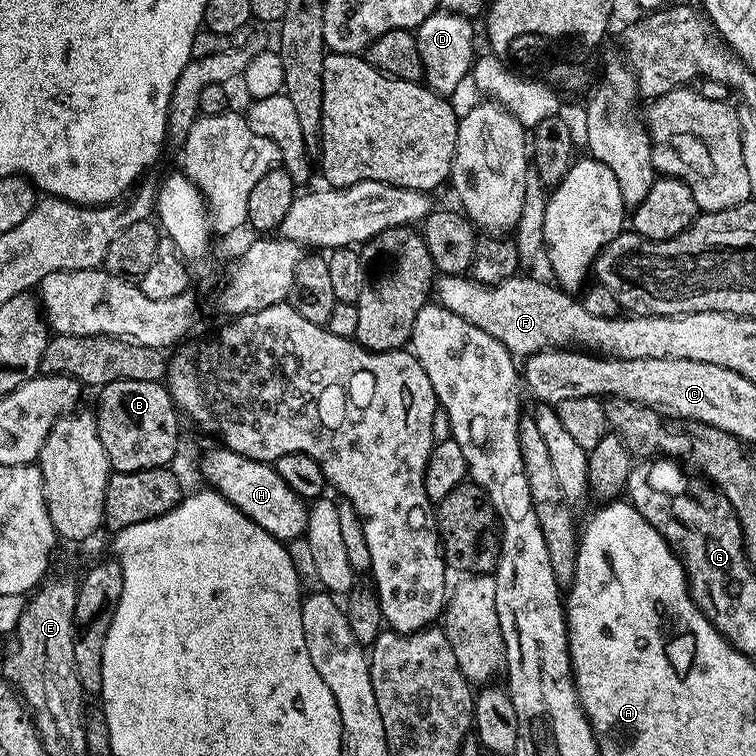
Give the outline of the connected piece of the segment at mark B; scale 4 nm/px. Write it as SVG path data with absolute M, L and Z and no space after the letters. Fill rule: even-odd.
M115 380L103 385L99 392L100 405L94 408L94 415L112 472L137 472L173 463L180 444L182 416L163 383Z

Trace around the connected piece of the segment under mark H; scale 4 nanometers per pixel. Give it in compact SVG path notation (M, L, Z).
M223 446L212 448L200 464L200 472L211 491L222 494L235 508L242 510L266 534L281 542L299 540L308 531L308 510L306 500L294 492L277 474L271 463L246 458Z

